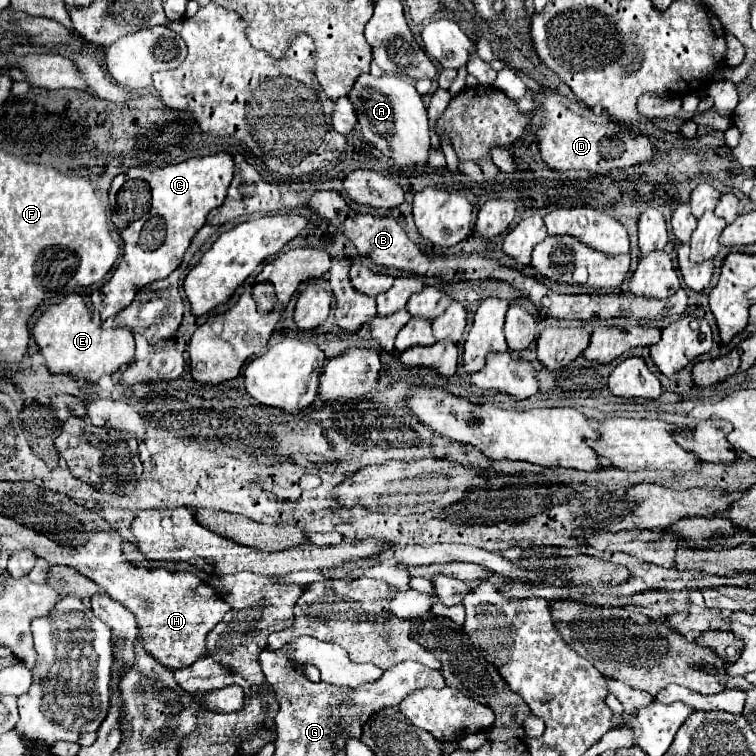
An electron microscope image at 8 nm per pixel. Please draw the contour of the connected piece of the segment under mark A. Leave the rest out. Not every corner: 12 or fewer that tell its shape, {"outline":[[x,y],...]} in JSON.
{"outline":[[364,73],[364,139],[402,169],[428,163],[428,115],[408,77]]}

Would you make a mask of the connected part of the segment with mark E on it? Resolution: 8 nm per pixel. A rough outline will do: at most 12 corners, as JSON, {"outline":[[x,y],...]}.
{"outline":[[80,295],[32,335],[50,373],[98,383],[134,363],[126,327],[96,325]]}

